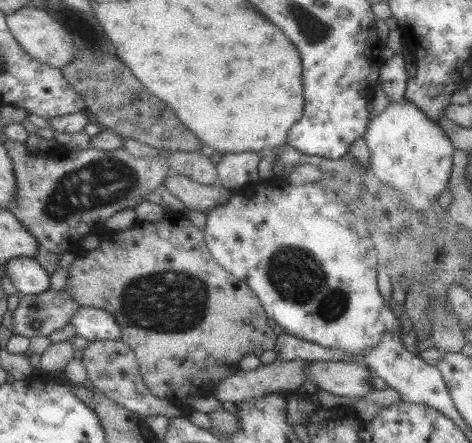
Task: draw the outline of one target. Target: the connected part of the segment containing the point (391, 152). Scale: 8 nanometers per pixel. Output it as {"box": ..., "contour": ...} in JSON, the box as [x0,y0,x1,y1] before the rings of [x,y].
{"box":[363,99,452,210],"contour":[[[402,99],[388,106],[368,123],[363,136],[369,150],[370,173],[395,190],[412,209],[428,210],[448,189],[451,178],[452,151],[438,123],[430,121],[414,104]]]}

